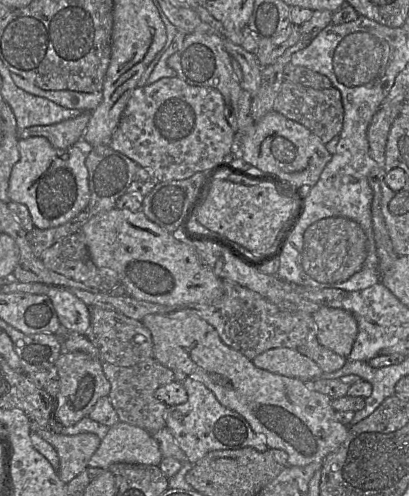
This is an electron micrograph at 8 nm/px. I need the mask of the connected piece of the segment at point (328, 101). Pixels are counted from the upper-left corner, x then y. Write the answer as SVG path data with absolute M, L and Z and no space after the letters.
M285 80L275 99L273 110L308 128L320 138L323 144L338 136L342 128L343 105L341 94L334 87L317 90Z

